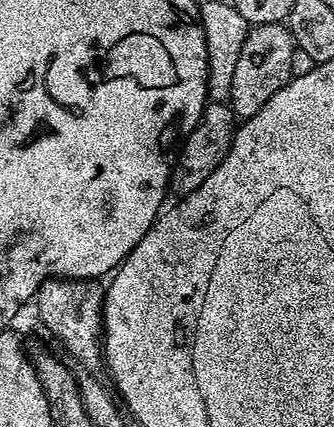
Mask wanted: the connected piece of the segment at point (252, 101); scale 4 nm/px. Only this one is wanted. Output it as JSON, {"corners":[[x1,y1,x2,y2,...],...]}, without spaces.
{"corners":[[282,23,255,25,247,32,244,43,240,47,240,55,236,59,236,67,232,71,232,91,228,102,234,110,234,116,245,119,256,115,280,87,290,82,292,73,292,53,295,48,294,36]]}

